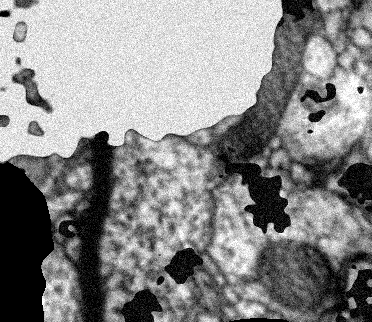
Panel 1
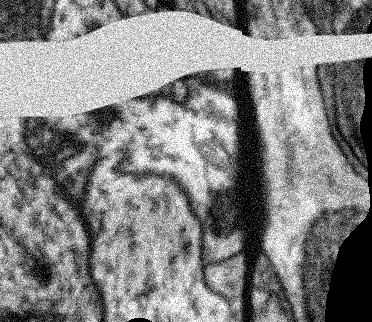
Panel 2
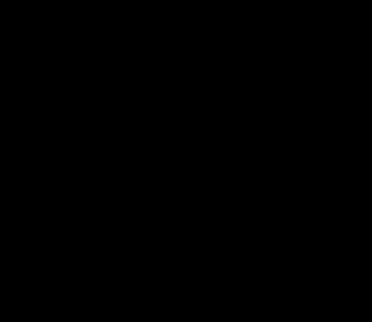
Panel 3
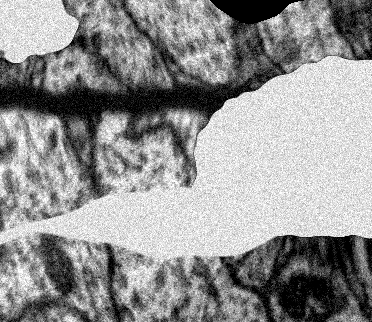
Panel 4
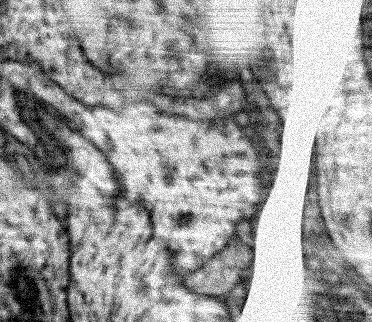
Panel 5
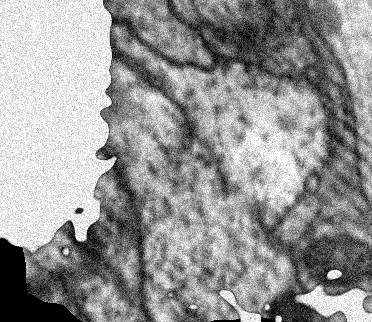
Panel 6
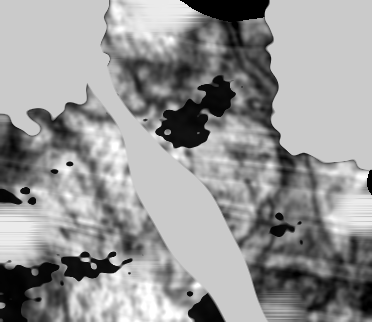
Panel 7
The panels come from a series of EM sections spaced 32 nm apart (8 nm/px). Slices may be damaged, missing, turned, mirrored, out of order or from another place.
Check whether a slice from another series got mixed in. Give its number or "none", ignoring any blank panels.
1

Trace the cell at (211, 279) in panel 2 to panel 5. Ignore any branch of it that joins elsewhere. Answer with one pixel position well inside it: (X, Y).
(222, 275)

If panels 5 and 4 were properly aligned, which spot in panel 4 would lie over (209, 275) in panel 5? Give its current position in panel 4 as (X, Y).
(252, 265)

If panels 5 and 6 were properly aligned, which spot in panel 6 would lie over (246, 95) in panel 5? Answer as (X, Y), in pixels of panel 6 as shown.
(309, 48)

